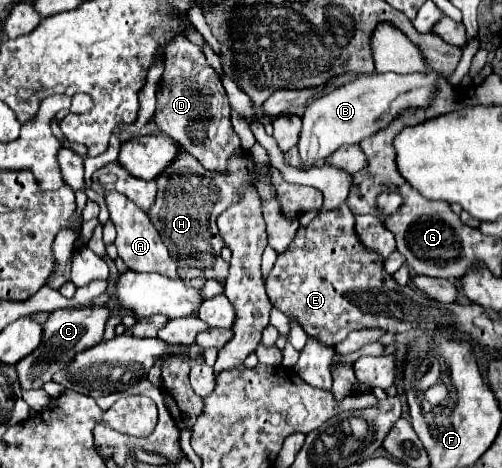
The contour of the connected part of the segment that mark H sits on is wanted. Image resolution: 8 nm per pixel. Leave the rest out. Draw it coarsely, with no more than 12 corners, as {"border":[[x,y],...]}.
{"border":[[181,151],[149,211],[181,279],[227,277],[215,217],[257,177]]}

